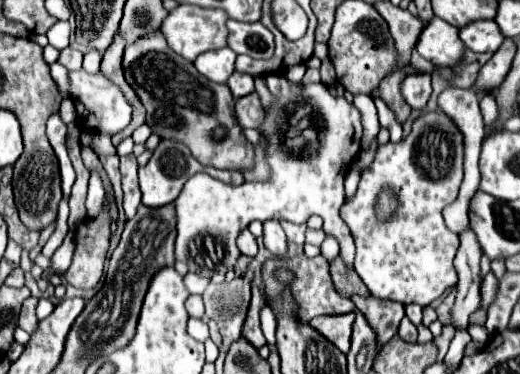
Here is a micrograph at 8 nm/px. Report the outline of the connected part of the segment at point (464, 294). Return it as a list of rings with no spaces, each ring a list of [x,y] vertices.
[[[468,227],[460,235],[460,249],[454,259],[454,267],[458,271],[458,297],[452,309],[452,325],[458,327],[468,327],[470,315],[480,309],[480,243],[474,235],[474,231]]]

